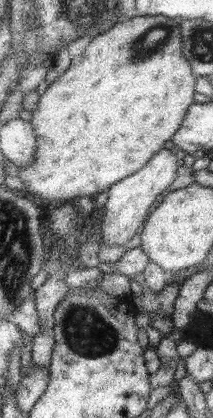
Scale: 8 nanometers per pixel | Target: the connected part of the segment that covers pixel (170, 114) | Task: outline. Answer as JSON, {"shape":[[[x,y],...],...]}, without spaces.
{"shape":[[[145,16],[122,19],[116,22],[109,32],[92,38],[86,50],[71,60],[69,68],[59,76],[52,85],[49,85],[47,91],[39,97],[37,109],[31,111],[32,120],[30,121],[34,127],[34,131],[38,136],[38,147],[34,161],[30,165],[18,167],[19,178],[29,187],[30,192],[25,194],[33,198],[37,203],[45,203],[45,207],[51,207],[63,202],[77,201],[80,197],[86,195],[95,195],[106,191],[108,187],[114,186],[115,183],[121,182],[122,179],[129,178],[131,174],[137,173],[163,149],[163,145],[173,139],[175,133],[182,127],[183,115],[189,113],[189,105],[195,103],[195,71],[191,63],[184,56],[184,41],[179,31],[180,21],[175,18],[165,16]]]}

